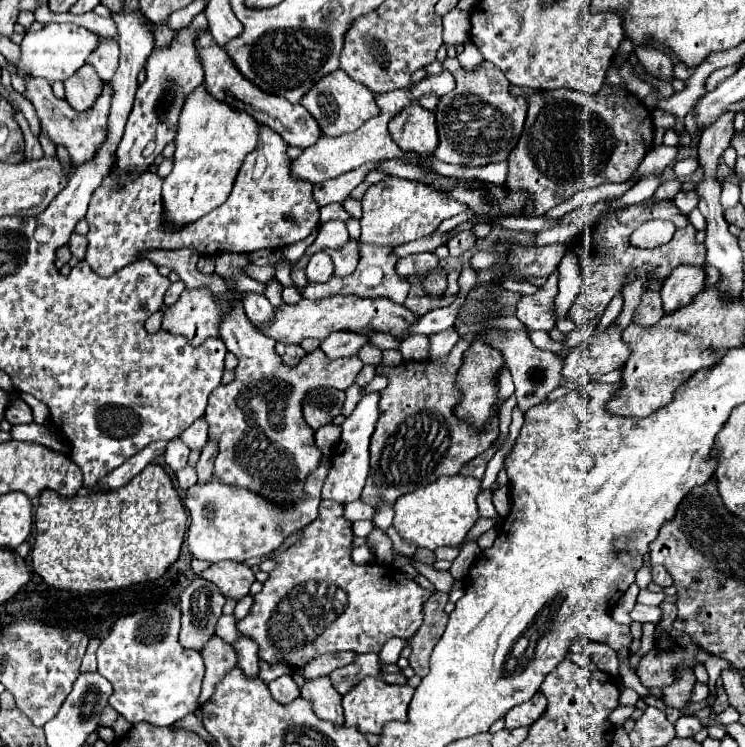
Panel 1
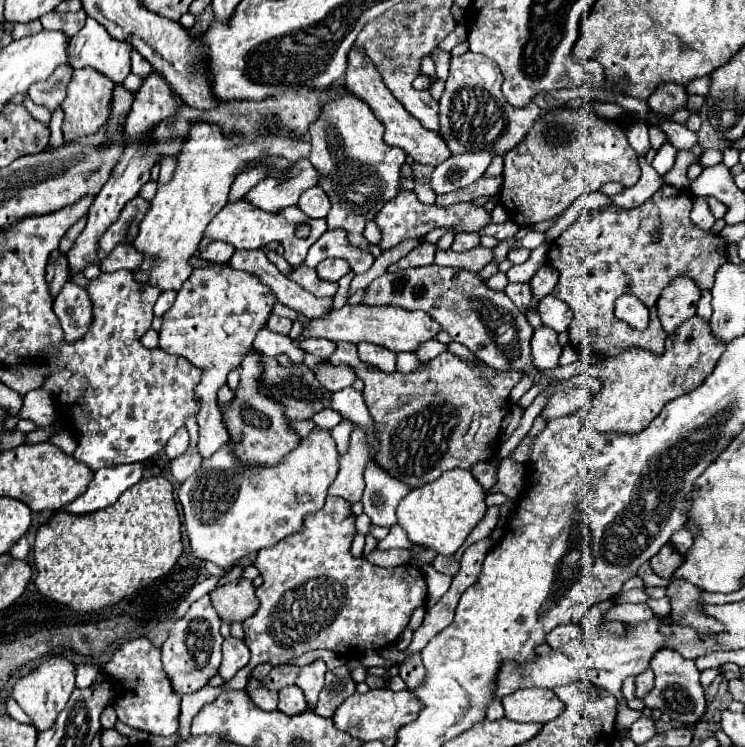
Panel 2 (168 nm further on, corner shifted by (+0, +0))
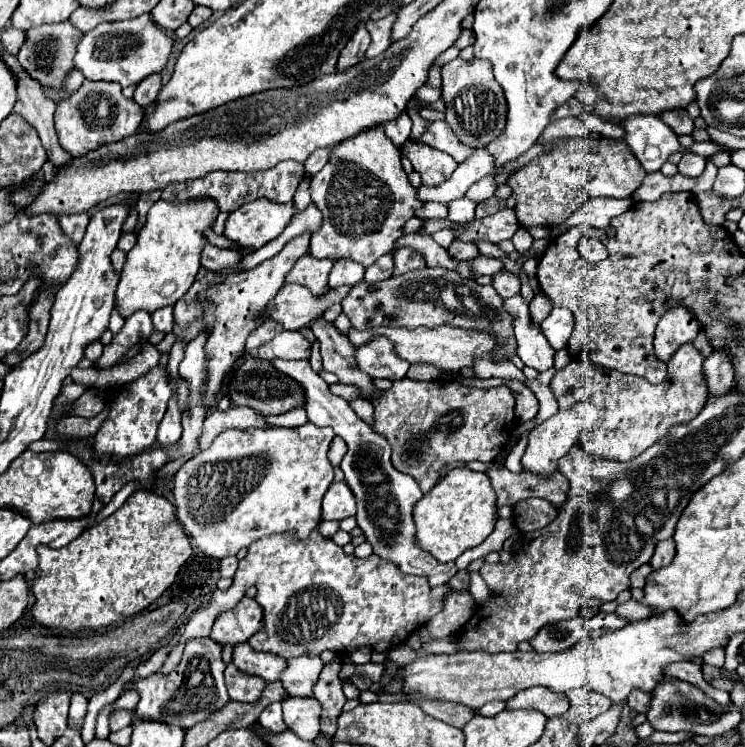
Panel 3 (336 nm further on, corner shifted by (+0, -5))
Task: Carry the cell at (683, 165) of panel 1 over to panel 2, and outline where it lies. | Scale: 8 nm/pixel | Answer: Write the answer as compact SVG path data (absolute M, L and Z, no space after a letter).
M709 148L709 150L705 150L703 154L701 154L701 158L699 158L699 162L707 168L707 166L715 166L715 164L719 164L723 160L723 152L721 150L717 150L717 148Z

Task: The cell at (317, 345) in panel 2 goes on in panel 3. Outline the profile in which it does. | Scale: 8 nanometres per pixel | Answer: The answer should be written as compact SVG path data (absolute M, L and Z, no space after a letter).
M283 331L263 347L259 347L259 357L263 359L309 359L311 343L297 331Z

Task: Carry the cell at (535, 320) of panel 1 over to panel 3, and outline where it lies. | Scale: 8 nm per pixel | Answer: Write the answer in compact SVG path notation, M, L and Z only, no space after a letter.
M497 273L497 275L493 275L493 287L497 289L497 293L499 293L503 299L509 299L509 297L519 295L519 291L521 291L521 281L519 281L515 275Z

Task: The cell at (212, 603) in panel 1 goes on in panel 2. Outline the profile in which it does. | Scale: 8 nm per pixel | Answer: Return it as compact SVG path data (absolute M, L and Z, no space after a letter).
M203 596L195 604L191 604L185 618L173 624L169 638L161 650L161 662L165 676L169 676L169 680L173 682L173 690L177 690L177 694L183 696L201 690L219 672L221 642L223 642L219 626L221 618L217 618L217 612L213 610L209 596Z

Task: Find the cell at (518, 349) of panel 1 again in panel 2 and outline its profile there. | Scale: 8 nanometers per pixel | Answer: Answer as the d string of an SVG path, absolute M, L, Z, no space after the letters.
M437 264L401 272L385 272L365 288L361 304L423 310L435 322L439 322L455 342L467 346L483 364L493 366L495 370L527 370L535 382L541 378L541 370L537 370L531 360L529 342L533 328L529 326L527 318L517 310L517 306L513 306L505 292L489 290L475 272L441 268Z

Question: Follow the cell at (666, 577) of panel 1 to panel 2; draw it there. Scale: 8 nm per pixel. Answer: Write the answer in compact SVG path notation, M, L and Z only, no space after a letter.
M667 542L667 544L649 560L653 572L655 572L657 576L661 576L661 578L671 578L673 572L681 566L681 562L683 562L683 554L677 552L677 550L671 546L671 542Z

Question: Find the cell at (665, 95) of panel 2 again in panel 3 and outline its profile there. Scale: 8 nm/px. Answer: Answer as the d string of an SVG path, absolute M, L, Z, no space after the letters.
M671 109L671 111L663 111L659 115L659 119L671 127L677 135L689 135L693 131L693 119L689 117L689 113L685 109Z

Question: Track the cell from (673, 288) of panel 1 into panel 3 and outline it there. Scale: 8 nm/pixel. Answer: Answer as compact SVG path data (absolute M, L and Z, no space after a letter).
M677 303L675 307L667 309L663 313L661 321L657 323L655 355L661 361L671 359L671 355L677 351L677 347L681 347L681 343L695 339L699 329L701 327L699 327L693 311L689 307L685 307L683 303Z

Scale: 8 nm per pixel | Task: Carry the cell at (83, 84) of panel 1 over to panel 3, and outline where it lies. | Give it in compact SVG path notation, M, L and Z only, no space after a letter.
M89 79L83 81L79 91L57 103L57 111L55 111L55 127L57 127L59 143L73 157L97 149L101 143L109 143L133 135L141 119L143 119L141 107L133 99L127 99L117 83L89 81Z

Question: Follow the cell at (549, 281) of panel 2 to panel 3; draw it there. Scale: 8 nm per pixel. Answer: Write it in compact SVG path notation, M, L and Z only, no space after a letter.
M537 293L537 295L533 297L533 301L529 303L529 307L531 307L531 317L533 317L533 321L535 321L535 323L541 323L541 319L545 319L545 315L549 315L553 303L549 301L549 297L547 297L545 293Z

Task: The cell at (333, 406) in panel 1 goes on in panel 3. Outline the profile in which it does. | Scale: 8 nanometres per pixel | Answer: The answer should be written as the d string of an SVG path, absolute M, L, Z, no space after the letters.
M245 359L245 363L239 363L229 373L227 383L229 383L229 397L233 405L249 405L263 415L283 415L291 409L305 407L303 387L263 359Z

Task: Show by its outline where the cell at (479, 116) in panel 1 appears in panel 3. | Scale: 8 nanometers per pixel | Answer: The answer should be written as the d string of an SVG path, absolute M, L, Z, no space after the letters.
M455 59L443 65L441 75L443 75L441 97L445 101L445 121L453 129L455 137L471 149L487 147L497 135L501 135L507 123L507 101L493 77L491 63L479 59L471 61Z

